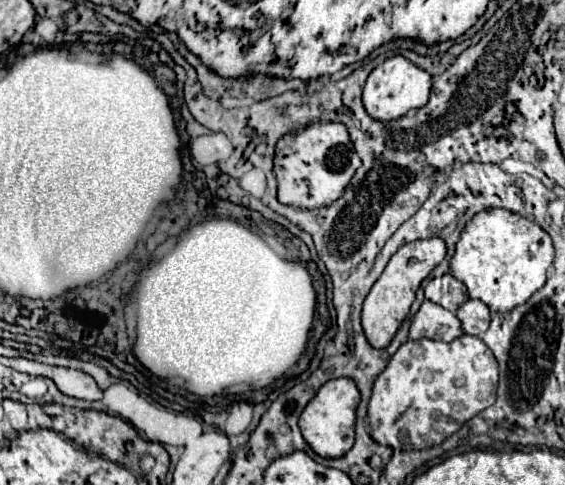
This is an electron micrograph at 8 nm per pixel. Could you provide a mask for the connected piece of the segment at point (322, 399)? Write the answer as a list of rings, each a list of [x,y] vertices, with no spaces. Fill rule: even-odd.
[[[331,379],[319,393],[309,401],[305,411],[299,417],[299,429],[309,447],[327,459],[343,457],[355,443],[355,411],[359,405],[359,389],[351,379]]]

